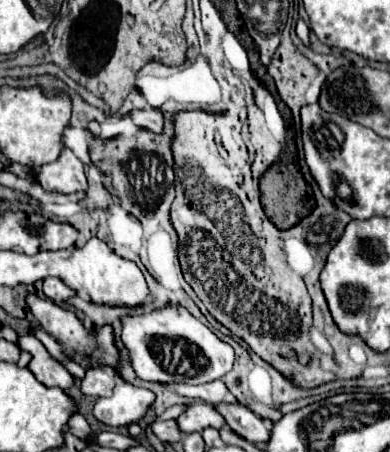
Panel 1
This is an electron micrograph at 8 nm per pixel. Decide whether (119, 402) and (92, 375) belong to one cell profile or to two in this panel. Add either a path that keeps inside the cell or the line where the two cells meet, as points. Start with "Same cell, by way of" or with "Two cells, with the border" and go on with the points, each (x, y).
Two cells, with the border (96, 399), (102, 397), (111, 397), (115, 386)

